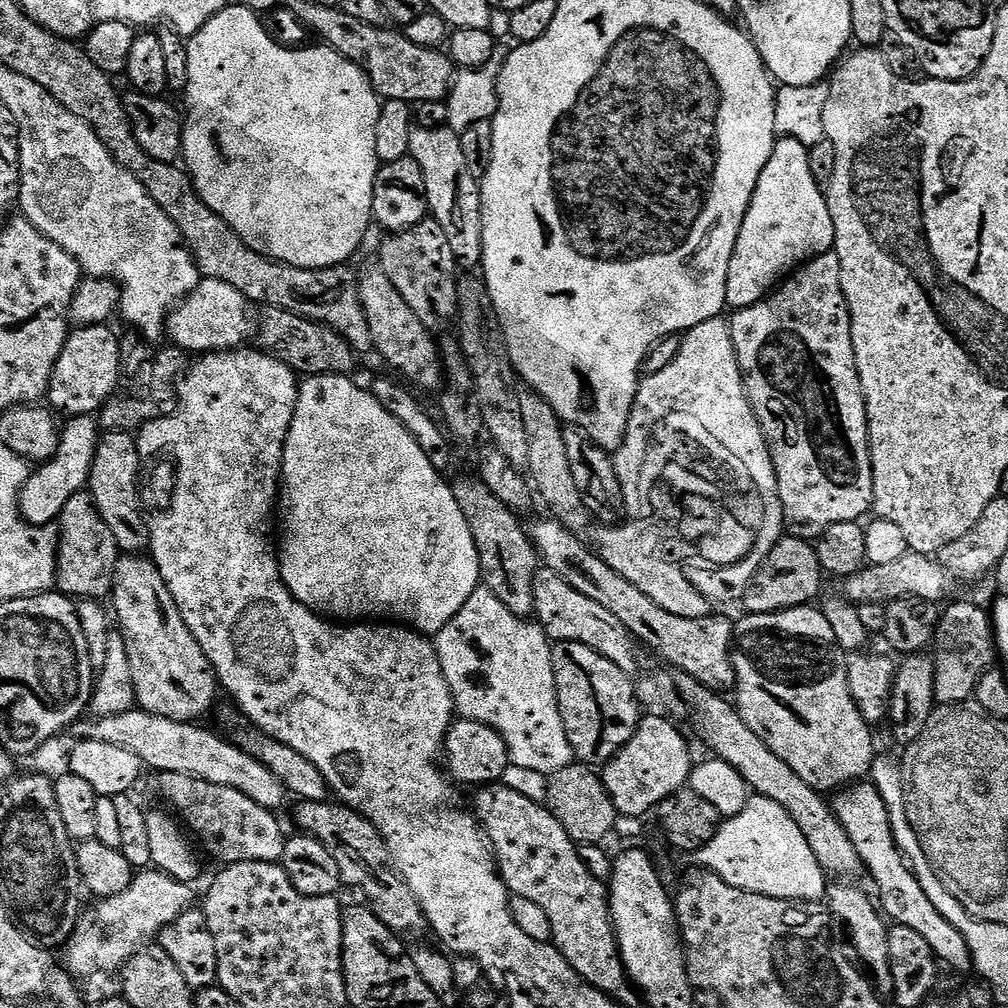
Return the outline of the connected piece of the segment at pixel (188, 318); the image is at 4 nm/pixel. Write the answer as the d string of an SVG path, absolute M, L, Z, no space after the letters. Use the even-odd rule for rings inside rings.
M201 279L200 285L195 288L185 300L180 301L172 309L166 325L167 335L172 336L171 343L175 347L183 348L189 354L207 354L210 352L227 352L235 350L245 343L248 335L254 332L253 305L234 286L226 286L226 282Z

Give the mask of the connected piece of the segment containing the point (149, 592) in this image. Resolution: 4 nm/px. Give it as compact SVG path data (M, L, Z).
M124 554L116 563L116 577L110 593L111 611L114 613L118 631L124 638L126 658L130 658L130 674L134 674L136 703L150 714L165 716L171 720L196 722L217 703L218 681L212 663L206 658L198 638L190 634L190 626L182 618L158 566L144 554Z

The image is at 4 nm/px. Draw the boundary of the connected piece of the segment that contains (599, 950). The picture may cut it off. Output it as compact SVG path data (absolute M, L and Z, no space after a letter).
M503 782L485 784L476 796L474 815L479 820L484 832L490 838L492 851L496 853L496 867L500 869L500 877L504 879L512 896L527 898L546 910L550 917L552 943L570 962L572 969L590 986L602 990L621 1005L628 1006L638 1000L638 992L628 979L628 972L620 957L620 947L616 941L616 928L612 925L612 906L608 902L608 888L605 881L594 878L580 857L578 845L562 830L562 822L554 818L552 811L541 801L531 800L523 794L510 790Z

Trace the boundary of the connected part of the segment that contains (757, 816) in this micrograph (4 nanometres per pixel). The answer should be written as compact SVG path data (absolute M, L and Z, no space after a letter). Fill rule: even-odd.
M749 795L744 809L737 816L729 816L721 823L718 834L703 847L698 854L699 864L703 869L716 872L730 886L738 886L738 890L746 890L754 894L762 894L779 900L819 900L825 899L826 874L818 866L818 858L814 858L814 850L810 850L810 842L806 842L806 834L798 830L794 818L778 806L778 802L770 802L770 798Z

